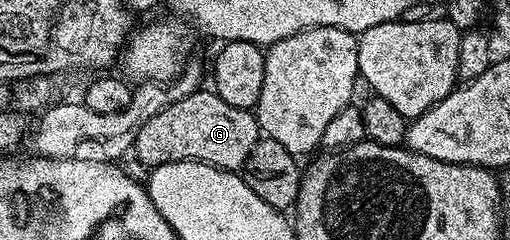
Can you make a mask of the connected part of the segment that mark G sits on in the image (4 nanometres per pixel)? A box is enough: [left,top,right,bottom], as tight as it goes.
[133,90,261,172]

